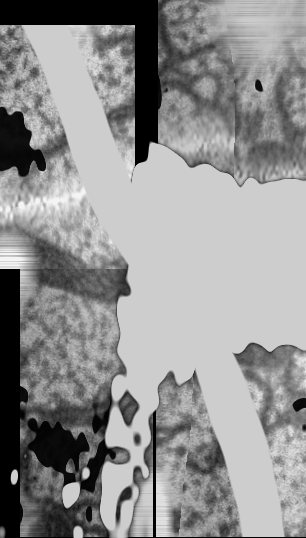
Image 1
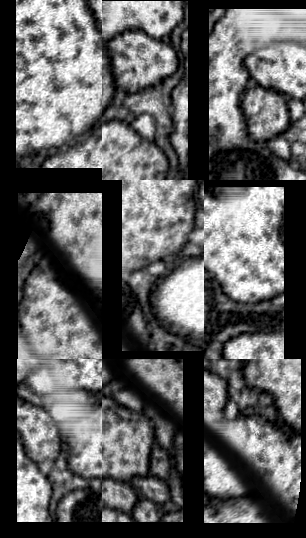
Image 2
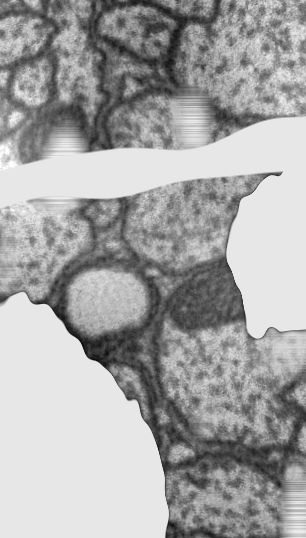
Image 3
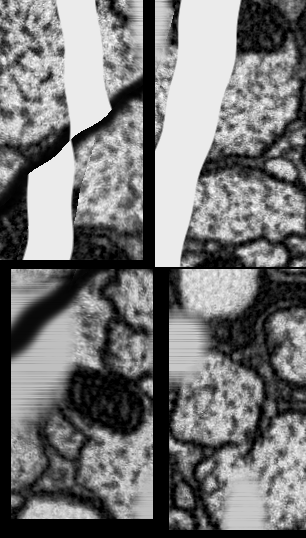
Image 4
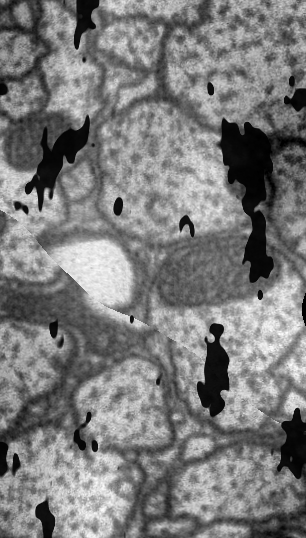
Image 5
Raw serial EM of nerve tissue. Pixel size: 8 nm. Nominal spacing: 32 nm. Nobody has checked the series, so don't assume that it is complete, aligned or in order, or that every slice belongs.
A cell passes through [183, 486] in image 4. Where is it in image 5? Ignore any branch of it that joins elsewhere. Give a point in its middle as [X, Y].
[156, 507]

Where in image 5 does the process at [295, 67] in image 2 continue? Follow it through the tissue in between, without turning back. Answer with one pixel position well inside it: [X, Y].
[7, 54]

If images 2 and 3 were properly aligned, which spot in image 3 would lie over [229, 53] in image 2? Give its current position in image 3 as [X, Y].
[66, 15]

